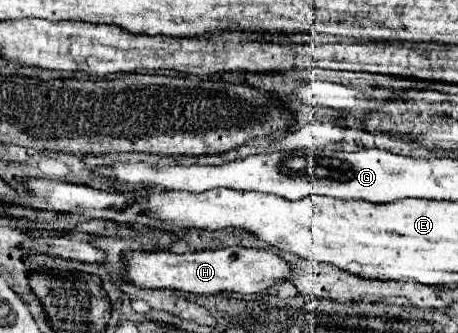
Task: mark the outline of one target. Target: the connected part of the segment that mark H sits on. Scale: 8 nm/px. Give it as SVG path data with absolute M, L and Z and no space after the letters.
M223 248L223 250L203 250L193 254L131 252L125 256L125 266L127 266L127 280L139 288L171 288L191 294L265 292L277 282L289 280L295 272L295 268L279 254L275 254L273 250L259 250L259 248Z

